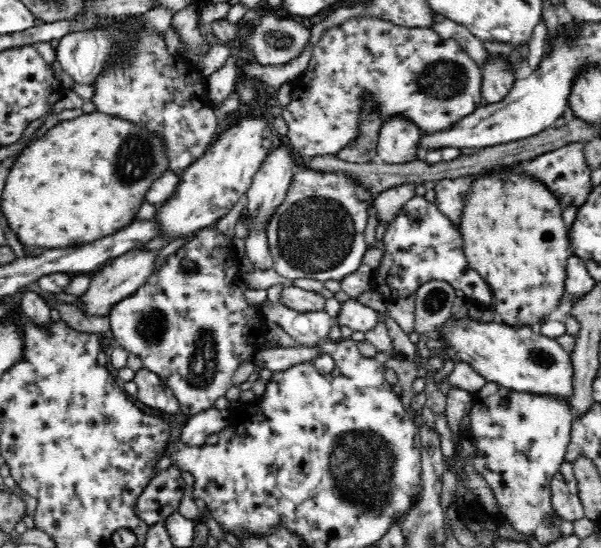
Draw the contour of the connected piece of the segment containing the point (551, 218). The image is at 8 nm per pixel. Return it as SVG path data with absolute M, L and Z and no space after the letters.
M513 168L491 170L472 179L470 191L464 197L458 230L463 238L463 250L469 268L477 271L496 296L493 310L498 320L517 328L538 328L561 304L567 277L567 259L572 256L568 243L568 227L563 219L563 204L547 188L547 184L527 172Z

